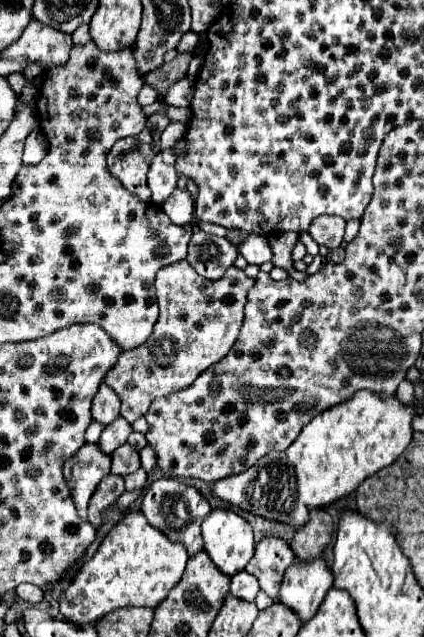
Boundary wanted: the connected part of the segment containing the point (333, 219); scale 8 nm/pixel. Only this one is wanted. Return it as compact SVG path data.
M322 215L322 217L314 219L314 223L310 227L310 235L318 245L324 245L328 249L336 249L342 245L344 227L346 227L346 221L342 221L342 217Z

